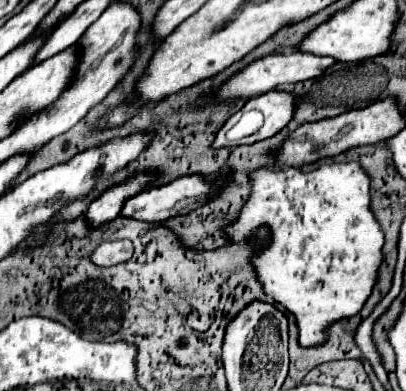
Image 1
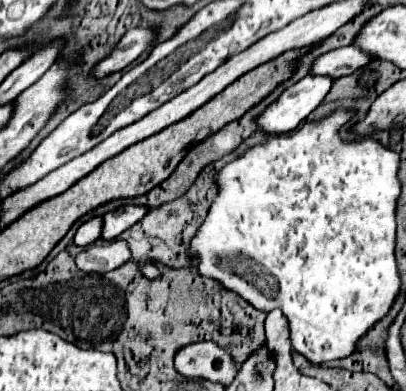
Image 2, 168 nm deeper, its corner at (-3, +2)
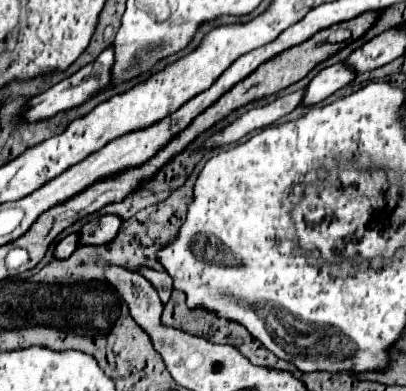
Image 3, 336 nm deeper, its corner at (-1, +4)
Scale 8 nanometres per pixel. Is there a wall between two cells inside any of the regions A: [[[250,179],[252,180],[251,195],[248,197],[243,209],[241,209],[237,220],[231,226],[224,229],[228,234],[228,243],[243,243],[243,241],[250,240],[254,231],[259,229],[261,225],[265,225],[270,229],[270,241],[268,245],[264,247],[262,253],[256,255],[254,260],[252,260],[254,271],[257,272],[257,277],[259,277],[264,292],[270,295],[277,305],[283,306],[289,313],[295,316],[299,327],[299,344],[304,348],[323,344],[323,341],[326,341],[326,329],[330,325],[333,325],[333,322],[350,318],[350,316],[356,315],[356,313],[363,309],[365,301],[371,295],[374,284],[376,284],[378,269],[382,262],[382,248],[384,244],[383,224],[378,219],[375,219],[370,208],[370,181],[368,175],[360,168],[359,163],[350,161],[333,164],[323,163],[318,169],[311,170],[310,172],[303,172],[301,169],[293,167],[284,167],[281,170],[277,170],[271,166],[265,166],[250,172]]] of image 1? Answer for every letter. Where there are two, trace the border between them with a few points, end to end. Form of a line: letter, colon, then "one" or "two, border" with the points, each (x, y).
A: one

